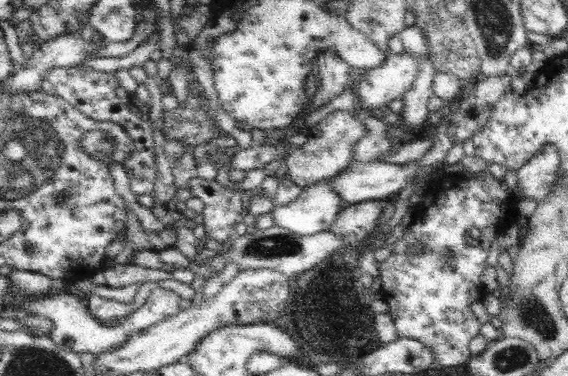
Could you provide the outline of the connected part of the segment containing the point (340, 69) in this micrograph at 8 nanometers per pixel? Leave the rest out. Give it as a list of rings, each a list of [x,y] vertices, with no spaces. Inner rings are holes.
[[[324,51],[322,55],[318,55],[317,64],[320,85],[311,101],[314,110],[320,109],[344,91],[351,70],[341,57],[331,51]]]

